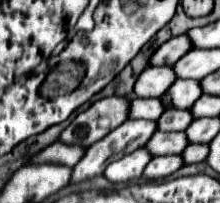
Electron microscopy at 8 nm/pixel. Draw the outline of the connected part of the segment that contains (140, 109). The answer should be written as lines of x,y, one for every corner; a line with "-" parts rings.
133,97
131,99
131,119
149,119
149,121
155,121
163,115
165,111
165,105
161,99
157,97
151,97
151,99
139,99
139,97

